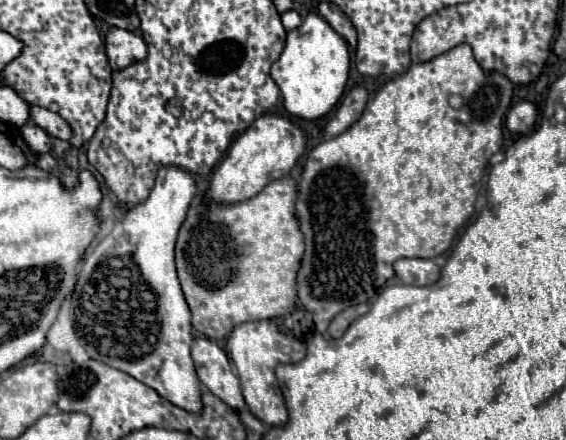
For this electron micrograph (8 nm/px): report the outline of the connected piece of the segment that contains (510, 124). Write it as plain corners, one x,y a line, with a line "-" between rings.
517,102
507,114
507,130
513,134
529,134
535,128
537,110
531,102

